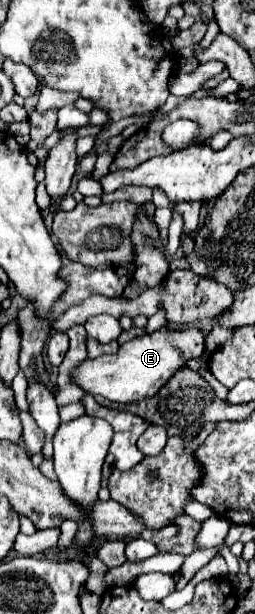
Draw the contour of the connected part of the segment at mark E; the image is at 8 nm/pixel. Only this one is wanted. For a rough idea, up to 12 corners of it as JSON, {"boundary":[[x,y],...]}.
{"boundary":[[200,328],[136,336],[74,380],[112,402],[154,396],[202,356]]}

